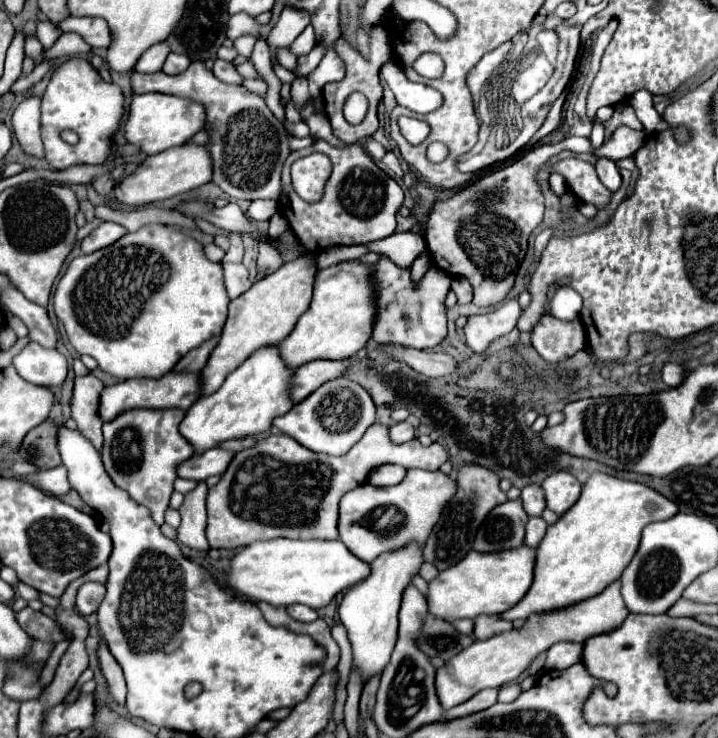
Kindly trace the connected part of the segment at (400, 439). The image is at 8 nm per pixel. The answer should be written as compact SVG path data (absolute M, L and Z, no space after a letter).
M401 421L401 423L397 423L397 425L391 427L391 433L389 435L391 435L391 439L395 443L405 443L405 441L409 441L409 439L415 437L415 429L413 429L411 423Z

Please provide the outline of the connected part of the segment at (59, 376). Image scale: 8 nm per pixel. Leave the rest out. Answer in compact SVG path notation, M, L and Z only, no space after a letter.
M27 343L27 347L13 359L17 373L43 387L57 387L67 377L67 361L57 349L45 349L39 343Z

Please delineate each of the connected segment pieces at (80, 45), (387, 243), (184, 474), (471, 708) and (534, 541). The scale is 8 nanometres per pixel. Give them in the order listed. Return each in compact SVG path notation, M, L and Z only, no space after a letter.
M63 33L52 48L43 51L48 59L87 53L91 47L77 33Z
M393 233L387 239L371 243L371 251L387 255L401 269L409 269L425 249L425 239L413 233Z
M207 449L205 453L193 455L191 459L177 465L177 477L181 479L193 479L193 481L205 481L211 475L225 473L227 465L231 463L233 453L223 449Z
M483 689L481 693L477 693L475 697L471 697L469 701L449 709L445 713L445 719L455 719L455 717L467 717L471 713L477 713L477 711L483 711L487 707L491 707L495 701L497 701L497 693L499 689Z
M531 517L527 523L525 545L529 543L531 547L537 547L541 543L541 539L545 537L545 531L547 531L547 523L543 521L543 517Z

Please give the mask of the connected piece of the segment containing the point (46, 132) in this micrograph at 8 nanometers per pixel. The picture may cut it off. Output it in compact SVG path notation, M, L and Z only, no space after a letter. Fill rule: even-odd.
M69 59L51 77L51 83L41 99L41 137L45 147L45 161L57 169L73 165L103 165L111 153L113 137L119 131L123 117L125 97L121 87L109 85L101 75L83 59ZM73 129L79 135L77 145L67 145L59 133Z

